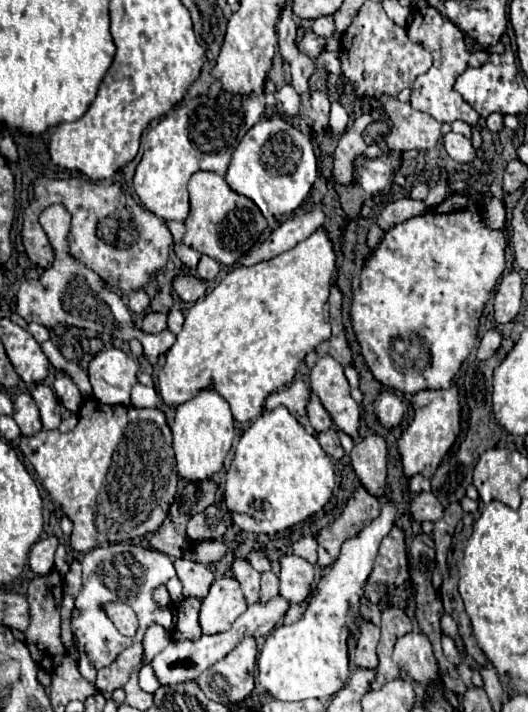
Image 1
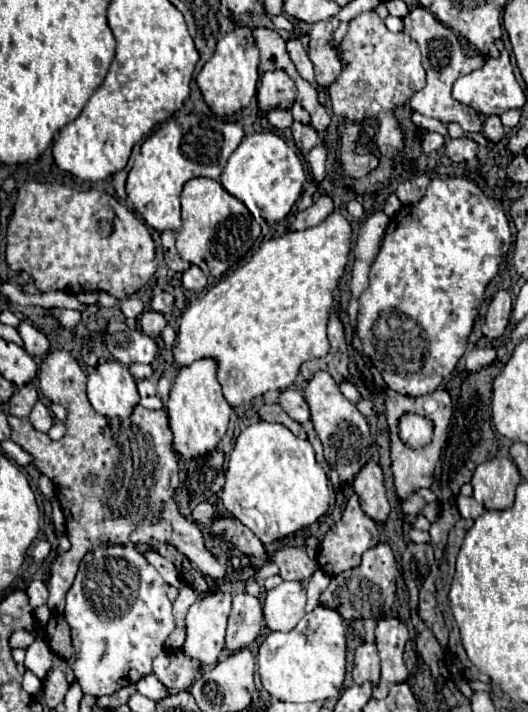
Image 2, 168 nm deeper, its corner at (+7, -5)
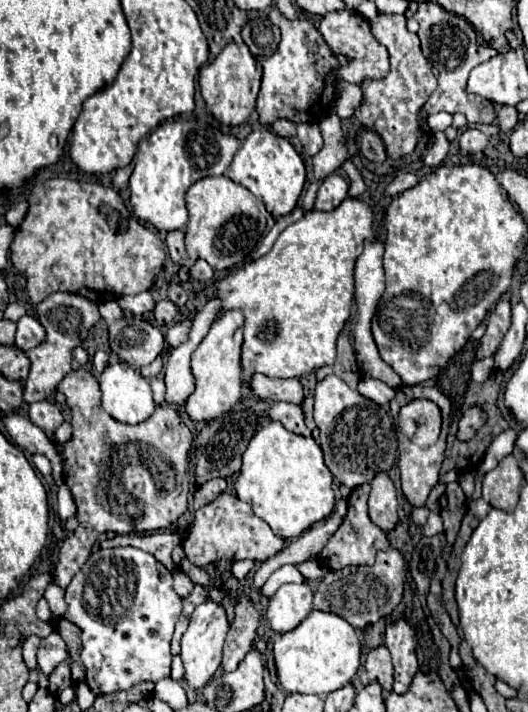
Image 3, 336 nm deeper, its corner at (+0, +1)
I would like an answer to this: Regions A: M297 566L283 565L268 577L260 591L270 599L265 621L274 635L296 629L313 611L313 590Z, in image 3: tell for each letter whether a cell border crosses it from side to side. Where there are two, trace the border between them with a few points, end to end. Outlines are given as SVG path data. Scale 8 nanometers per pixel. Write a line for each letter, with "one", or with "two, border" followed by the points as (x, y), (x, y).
A: two, border (306, 582), (282, 584), (269, 598)

